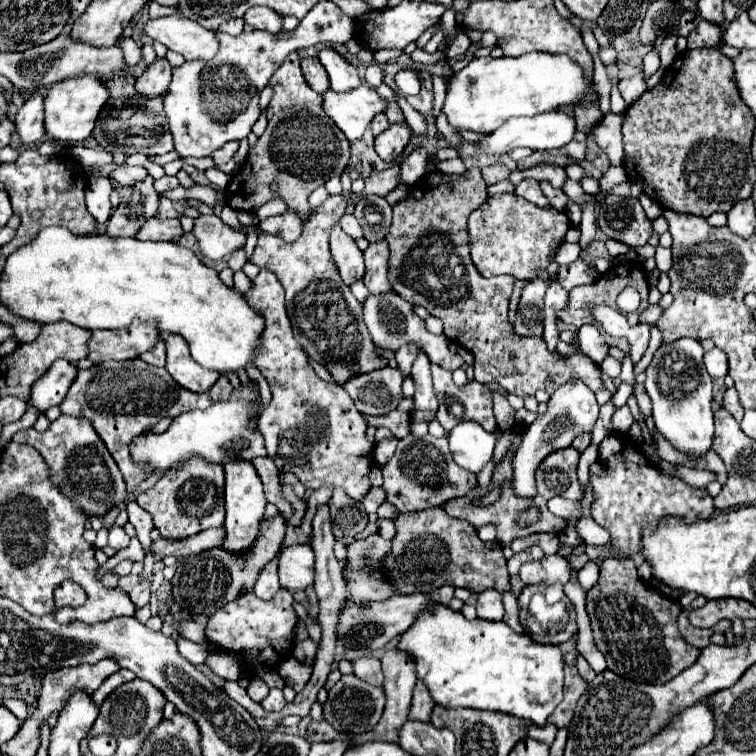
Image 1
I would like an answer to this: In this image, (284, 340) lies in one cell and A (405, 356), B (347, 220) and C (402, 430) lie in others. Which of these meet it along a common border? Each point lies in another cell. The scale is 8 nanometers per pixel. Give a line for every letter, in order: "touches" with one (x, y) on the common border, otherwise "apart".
A: apart
B: apart
C: touches (365, 420)

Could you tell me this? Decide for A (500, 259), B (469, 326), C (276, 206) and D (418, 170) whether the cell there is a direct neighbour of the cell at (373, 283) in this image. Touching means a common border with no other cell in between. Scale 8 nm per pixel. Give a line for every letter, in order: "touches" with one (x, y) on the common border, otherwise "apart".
A: apart
B: touches (386, 266)
C: apart
D: apart

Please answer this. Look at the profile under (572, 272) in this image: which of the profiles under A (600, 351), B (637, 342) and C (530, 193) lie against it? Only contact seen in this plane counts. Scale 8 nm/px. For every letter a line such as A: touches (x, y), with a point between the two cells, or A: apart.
A: apart
B: apart
C: apart

